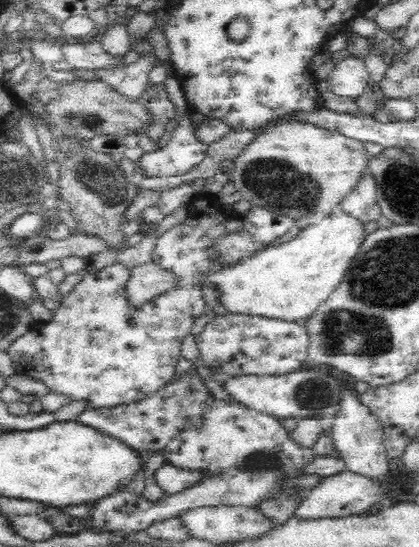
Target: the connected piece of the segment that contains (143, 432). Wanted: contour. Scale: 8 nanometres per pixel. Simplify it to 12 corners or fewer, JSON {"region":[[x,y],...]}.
{"region":[[195,366],[77,421],[145,455],[203,430],[216,398]]}

